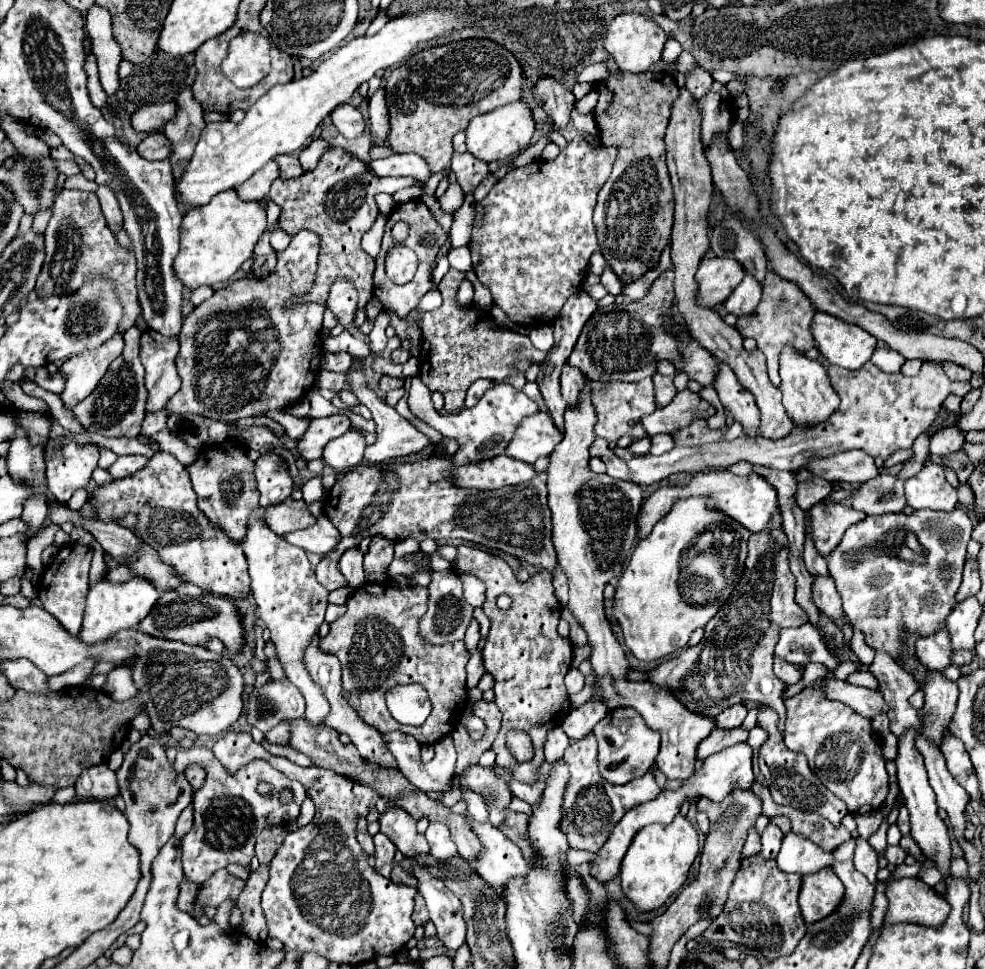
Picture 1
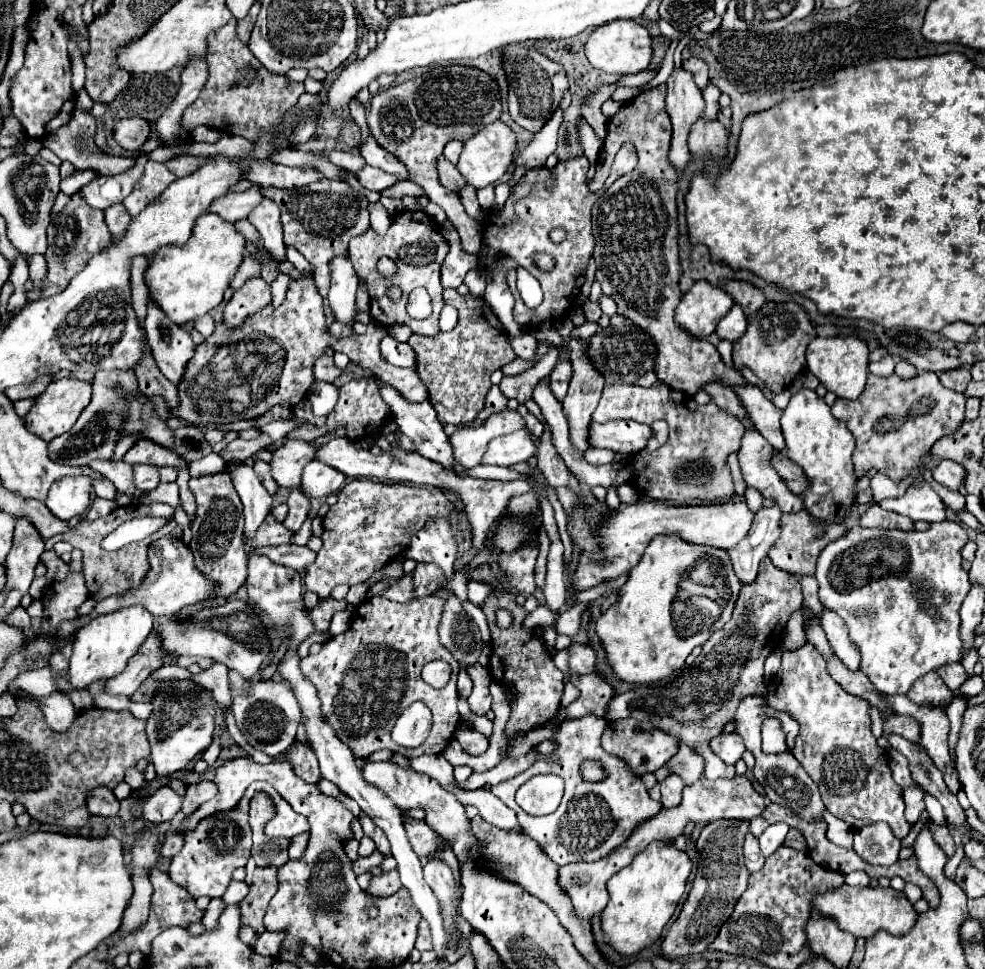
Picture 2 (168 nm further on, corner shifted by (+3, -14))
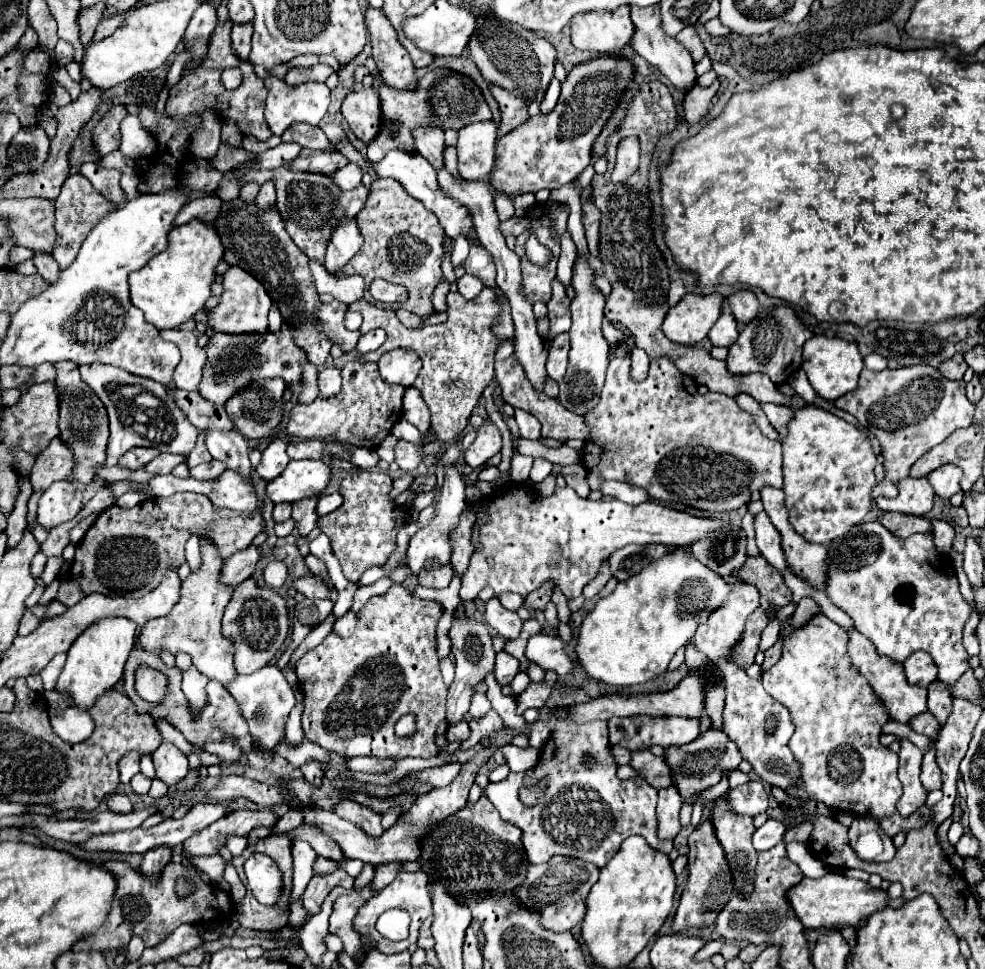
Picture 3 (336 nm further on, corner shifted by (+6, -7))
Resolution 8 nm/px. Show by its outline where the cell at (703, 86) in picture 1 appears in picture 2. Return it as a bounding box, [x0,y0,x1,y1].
[683,58,709,90]

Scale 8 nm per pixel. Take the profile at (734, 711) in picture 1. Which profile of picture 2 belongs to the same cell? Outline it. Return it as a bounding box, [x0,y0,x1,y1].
[711,732,745,764]

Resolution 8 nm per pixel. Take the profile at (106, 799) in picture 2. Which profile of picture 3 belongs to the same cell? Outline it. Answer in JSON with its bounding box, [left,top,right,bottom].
[106,793,132,813]

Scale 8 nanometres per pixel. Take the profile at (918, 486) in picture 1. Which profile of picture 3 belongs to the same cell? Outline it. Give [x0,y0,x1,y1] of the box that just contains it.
[874,477,934,515]

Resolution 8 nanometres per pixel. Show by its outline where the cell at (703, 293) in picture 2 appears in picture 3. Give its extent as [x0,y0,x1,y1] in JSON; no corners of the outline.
[664,295,722,345]

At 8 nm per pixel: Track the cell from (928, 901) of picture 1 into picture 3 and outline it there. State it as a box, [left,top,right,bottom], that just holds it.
[786,873,888,929]

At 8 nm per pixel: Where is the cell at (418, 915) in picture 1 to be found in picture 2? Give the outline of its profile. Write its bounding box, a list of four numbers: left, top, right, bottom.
[415,922,431,952]

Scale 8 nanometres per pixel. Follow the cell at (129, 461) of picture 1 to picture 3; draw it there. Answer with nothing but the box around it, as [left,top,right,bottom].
[144,453,186,475]

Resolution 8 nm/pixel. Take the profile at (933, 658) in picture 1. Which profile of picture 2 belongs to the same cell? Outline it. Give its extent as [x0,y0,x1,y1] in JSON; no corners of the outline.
[935,662,967,692]

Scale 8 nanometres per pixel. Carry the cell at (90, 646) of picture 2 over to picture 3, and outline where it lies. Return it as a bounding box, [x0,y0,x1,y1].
[54,617,138,711]

